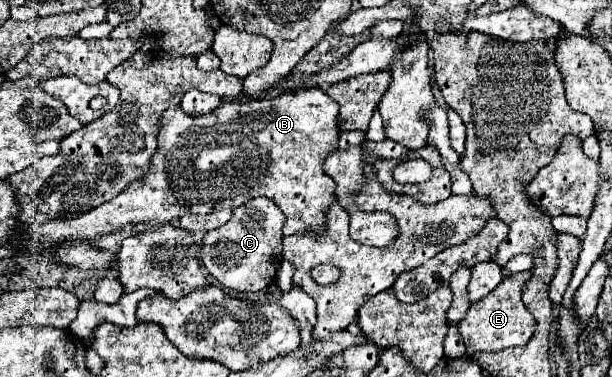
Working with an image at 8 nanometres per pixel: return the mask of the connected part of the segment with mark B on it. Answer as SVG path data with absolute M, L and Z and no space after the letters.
M320 87L300 89L300 91L292 91L292 93L280 93L278 97L270 97L270 99L264 97L264 99L256 99L256 101L244 101L244 103L222 103L218 109L214 109L212 113L202 115L202 117L190 117L190 115L182 113L180 107L174 107L174 109L170 107L162 115L160 133L158 133L158 151L152 157L150 169L148 169L144 179L134 181L124 193L120 193L112 201L102 203L100 207L96 207L96 209L92 209L92 211L88 211L88 213L80 215L80 217L54 219L54 221L46 221L42 225L36 225L36 227L26 227L24 235L30 235L30 241L38 243L40 247L42 245L50 247L50 245L56 245L56 243L62 243L62 241L94 239L98 235L106 235L106 233L112 233L112 231L118 231L118 229L124 229L124 227L130 227L130 225L136 225L136 223L144 223L144 221L160 221L162 223L162 221L176 221L186 213L190 213L190 215L206 215L206 213L212 213L212 211L218 211L218 209L236 209L236 207L248 203L254 197L268 197L284 211L284 215L286 215L286 222L282 228L284 236L294 235L294 233L308 233L308 231L310 233L324 233L326 231L326 209L336 201L336 193L334 193L336 189L334 189L334 181L322 171L322 161L328 157L328 153L338 149L336 117L338 117L338 103L334 103L332 97L328 97Z

